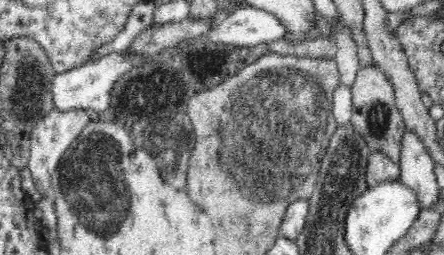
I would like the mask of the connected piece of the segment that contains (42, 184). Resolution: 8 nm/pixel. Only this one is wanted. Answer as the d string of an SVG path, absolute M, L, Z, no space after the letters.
M54 108L39 121L34 124L30 144L28 169L32 173L31 178L35 188L46 197L51 197L50 180L52 174L57 170L61 157L65 154L68 146L72 144L88 125L89 116L84 110L60 111Z

